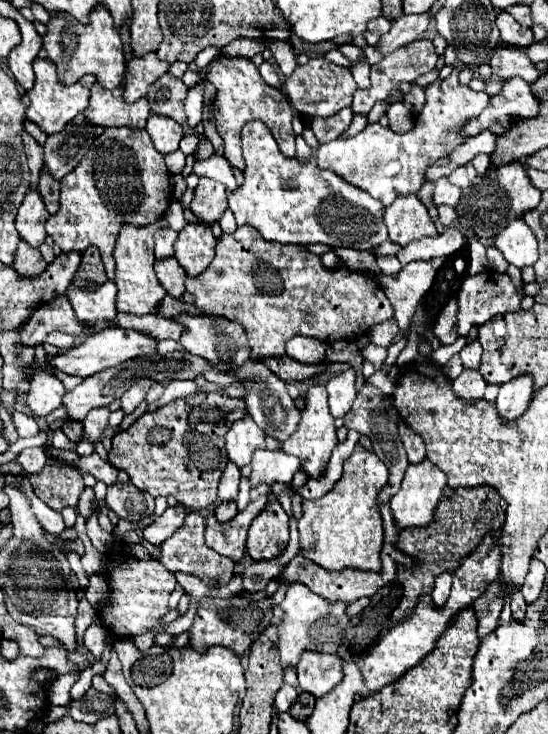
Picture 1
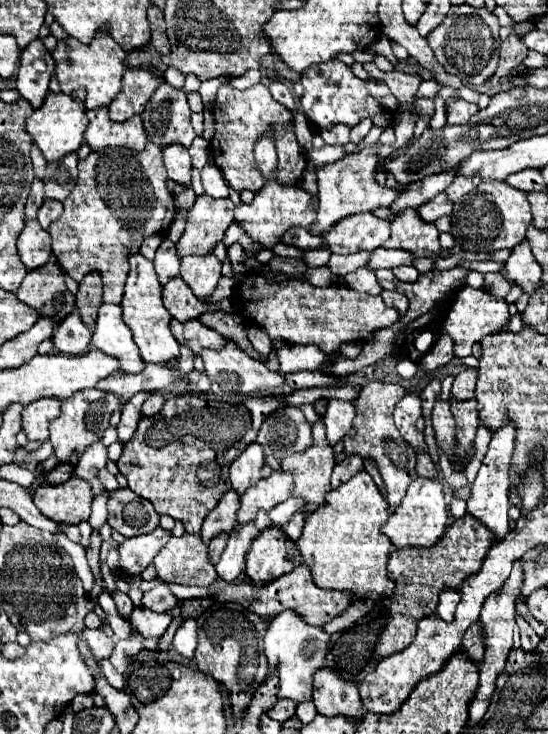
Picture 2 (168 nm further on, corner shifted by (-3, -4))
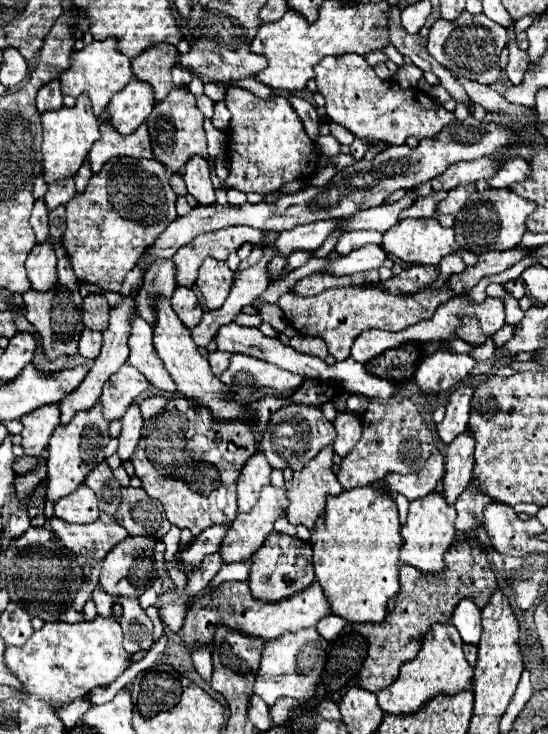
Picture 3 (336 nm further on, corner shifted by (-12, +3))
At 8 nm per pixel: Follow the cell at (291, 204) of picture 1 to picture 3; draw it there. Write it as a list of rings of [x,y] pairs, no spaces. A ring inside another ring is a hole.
[[[358,229],[358,231],[350,231],[350,233],[342,233],[340,241],[338,241],[338,253],[340,255],[348,255],[350,251],[354,249],[360,249],[368,243],[382,243],[382,235],[384,233],[378,233],[378,231],[364,231],[364,229]]]

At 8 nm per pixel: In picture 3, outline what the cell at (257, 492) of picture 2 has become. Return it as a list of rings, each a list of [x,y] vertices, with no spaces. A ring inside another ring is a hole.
[[[264,485],[264,491],[260,491],[260,499],[256,503],[256,507],[250,513],[238,513],[236,519],[232,521],[222,545],[220,545],[220,553],[224,555],[224,561],[240,561],[240,559],[250,559],[258,547],[262,547],[264,539],[274,531],[272,523],[280,517],[286,515],[286,489],[284,487],[274,487],[274,485]]]

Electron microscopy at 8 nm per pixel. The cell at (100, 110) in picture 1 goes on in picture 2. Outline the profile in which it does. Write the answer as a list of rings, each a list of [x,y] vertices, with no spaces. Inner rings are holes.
[[[107,108],[89,110],[89,128],[85,134],[85,142],[93,152],[103,148],[129,148],[135,152],[143,152],[147,144],[147,136],[143,134],[143,122],[139,116],[127,122],[111,122],[107,118]]]

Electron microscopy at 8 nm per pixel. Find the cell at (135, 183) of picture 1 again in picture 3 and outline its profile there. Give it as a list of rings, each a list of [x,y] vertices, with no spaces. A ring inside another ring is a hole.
[[[116,157],[104,163],[100,175],[92,175],[88,187],[76,193],[66,205],[66,231],[62,245],[72,263],[74,275],[80,283],[94,283],[104,291],[120,291],[126,273],[136,265],[140,255],[156,237],[178,217],[176,215],[176,193],[170,187],[168,169],[156,159],[128,159]]]

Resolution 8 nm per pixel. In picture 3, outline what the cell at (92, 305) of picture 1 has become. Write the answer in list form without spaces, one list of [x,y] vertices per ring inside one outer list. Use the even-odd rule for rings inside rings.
[[[134,315],[130,319],[130,323],[132,323],[132,333],[130,333],[130,339],[128,339],[128,347],[130,347],[128,363],[132,367],[136,367],[156,389],[176,391],[172,377],[168,375],[160,357],[154,351],[152,327],[138,315]]]

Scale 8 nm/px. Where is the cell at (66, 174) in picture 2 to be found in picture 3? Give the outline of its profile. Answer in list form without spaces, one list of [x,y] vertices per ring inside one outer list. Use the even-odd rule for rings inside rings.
[[[74,177],[72,179],[58,179],[56,183],[52,183],[48,187],[48,193],[44,195],[44,203],[48,205],[48,209],[56,209],[58,205],[66,205],[72,195],[76,193],[76,185],[74,185]]]

